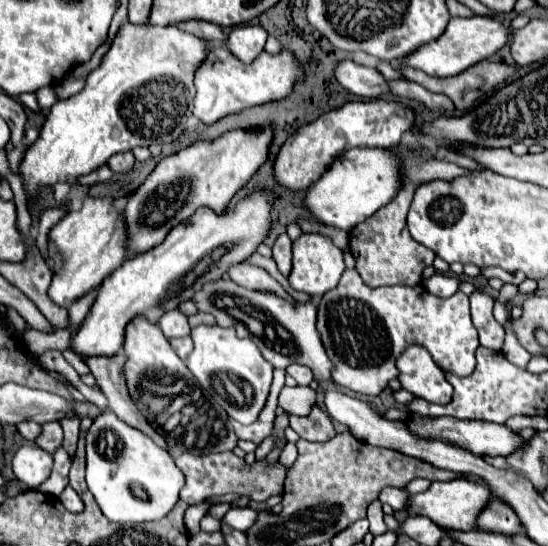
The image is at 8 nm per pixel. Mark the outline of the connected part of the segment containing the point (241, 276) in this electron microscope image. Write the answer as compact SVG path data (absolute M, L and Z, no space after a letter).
M234 264L230 270L228 270L230 278L248 288L248 290L258 290L258 292L276 292L276 296L284 296L284 300L292 300L294 298L264 270L264 268L258 268L258 266L252 266L252 264Z

